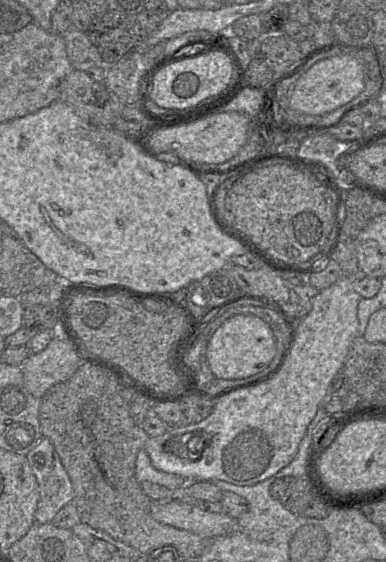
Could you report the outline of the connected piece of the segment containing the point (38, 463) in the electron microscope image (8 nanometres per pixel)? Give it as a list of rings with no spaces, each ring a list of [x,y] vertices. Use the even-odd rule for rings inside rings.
[[[43,437],[26,455],[39,487],[39,501],[35,512],[36,523],[50,523],[58,511],[73,500],[73,486],[52,442]]]

